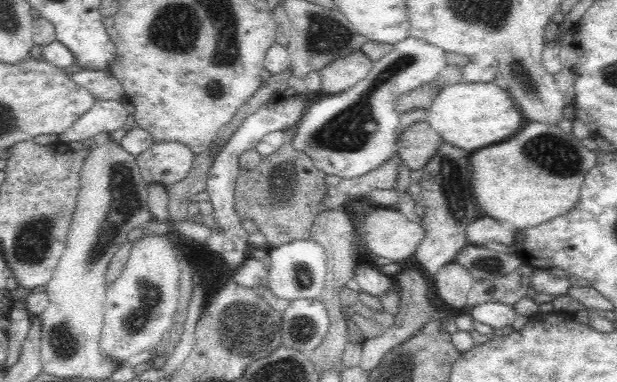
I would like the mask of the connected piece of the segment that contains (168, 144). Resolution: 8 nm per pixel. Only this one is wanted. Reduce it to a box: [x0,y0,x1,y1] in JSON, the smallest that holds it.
[135,141,195,186]

